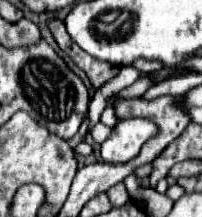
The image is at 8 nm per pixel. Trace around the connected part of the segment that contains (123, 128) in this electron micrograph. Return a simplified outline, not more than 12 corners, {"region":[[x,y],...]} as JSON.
{"region":[[146,118],[118,120],[102,160],[124,164],[158,134]]}

